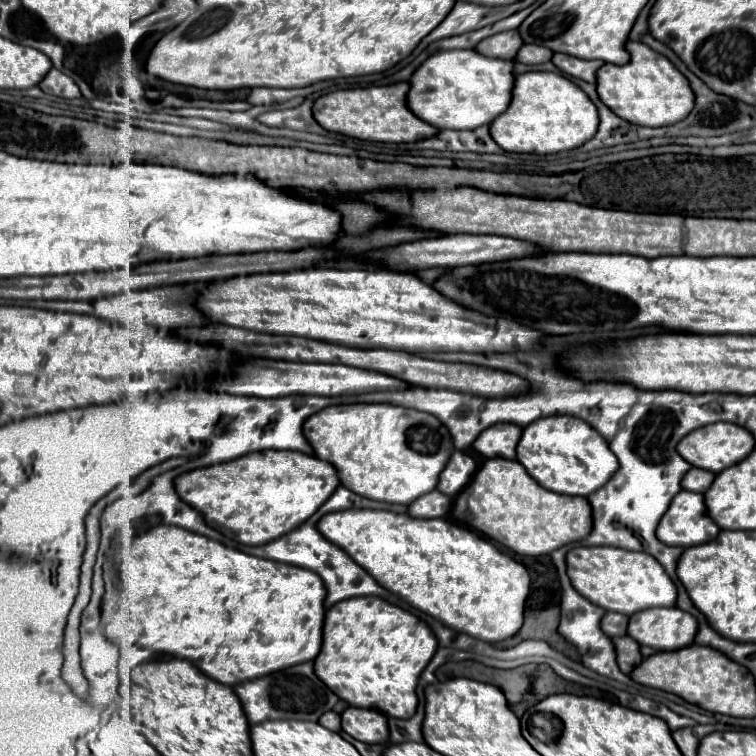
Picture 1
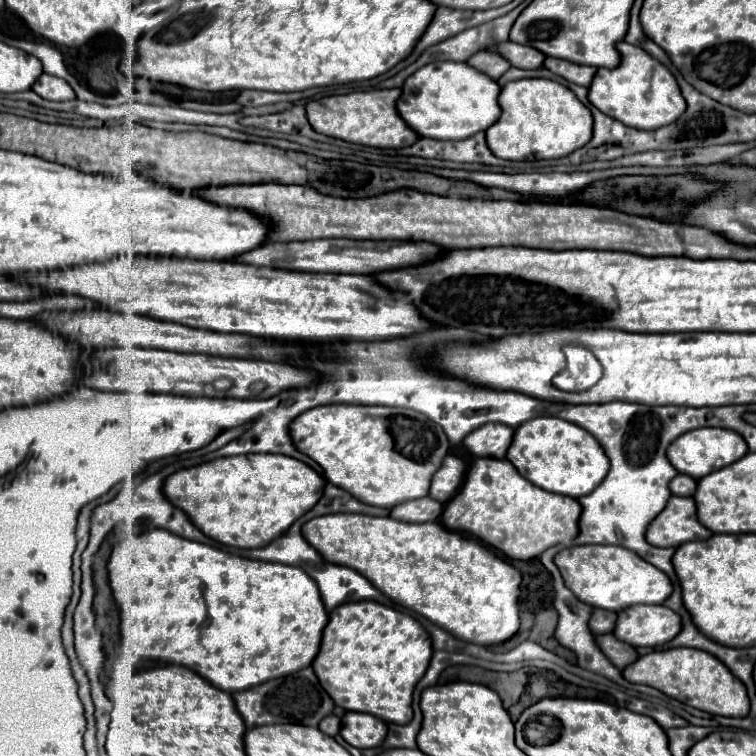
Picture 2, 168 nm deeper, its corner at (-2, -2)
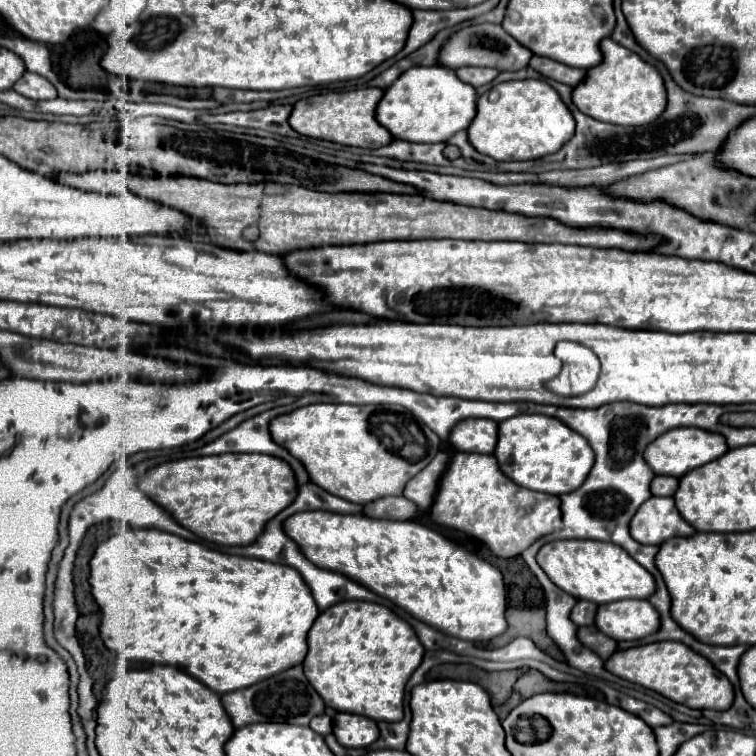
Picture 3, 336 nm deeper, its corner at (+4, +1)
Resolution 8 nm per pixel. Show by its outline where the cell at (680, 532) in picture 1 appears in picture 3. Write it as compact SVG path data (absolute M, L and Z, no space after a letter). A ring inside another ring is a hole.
M673 497L647 499L631 519L629 531L635 541L645 545L661 545L671 537L689 537L695 533L677 511Z

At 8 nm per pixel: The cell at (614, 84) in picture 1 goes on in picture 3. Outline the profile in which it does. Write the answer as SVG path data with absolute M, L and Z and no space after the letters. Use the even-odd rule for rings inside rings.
M611 37L601 41L603 61L587 71L585 81L573 89L573 103L585 115L603 123L637 127L655 121L667 107L667 91L659 71L643 61L637 53L629 53L623 45L617 45Z

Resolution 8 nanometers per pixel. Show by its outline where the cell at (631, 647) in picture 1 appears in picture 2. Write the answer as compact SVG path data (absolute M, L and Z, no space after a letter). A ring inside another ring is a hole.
M601 634L601 636L595 636L595 640L599 642L599 648L603 650L603 654L619 670L623 670L625 666L629 666L637 658L635 648L629 646L629 644L625 644L625 642L621 642L621 640L617 640L613 634Z

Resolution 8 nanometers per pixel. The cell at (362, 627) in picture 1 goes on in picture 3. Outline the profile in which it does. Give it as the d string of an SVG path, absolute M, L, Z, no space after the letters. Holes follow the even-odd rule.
M341 601L319 613L309 631L305 677L327 707L365 715L375 721L403 719L405 683L419 667L425 649L413 627L389 607L369 601Z

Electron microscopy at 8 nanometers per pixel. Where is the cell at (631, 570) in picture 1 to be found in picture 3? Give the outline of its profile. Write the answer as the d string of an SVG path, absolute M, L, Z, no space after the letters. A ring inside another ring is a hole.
M551 541L537 553L539 565L545 569L549 579L573 595L575 599L593 601L597 605L621 601L621 599L649 599L655 593L655 579L645 567L637 565L633 557L613 543L603 541Z

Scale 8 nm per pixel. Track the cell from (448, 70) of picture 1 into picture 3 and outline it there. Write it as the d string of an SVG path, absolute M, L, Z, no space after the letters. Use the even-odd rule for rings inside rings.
M431 65L431 67L411 67L407 69L383 95L383 101L377 105L377 119L379 123L391 131L395 139L405 139L413 143L441 143L453 137L455 133L467 129L471 121L477 115L477 91L473 85L461 81L453 69L443 65Z

